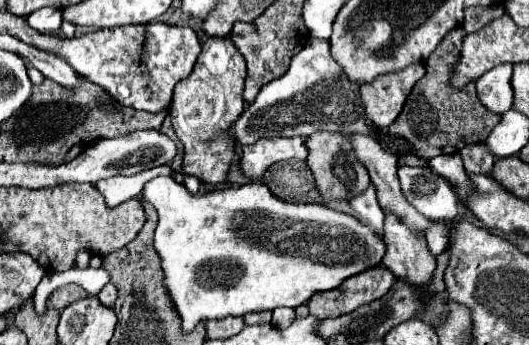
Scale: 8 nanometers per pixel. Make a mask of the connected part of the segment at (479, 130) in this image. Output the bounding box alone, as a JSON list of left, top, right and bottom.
[387,27,501,159]

